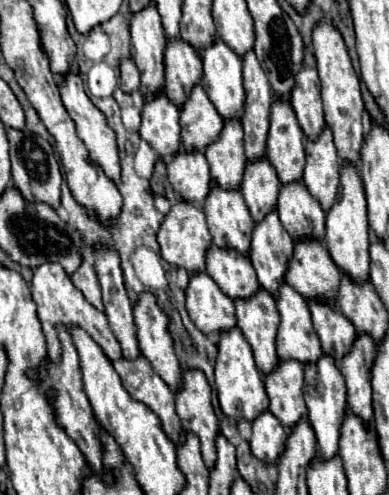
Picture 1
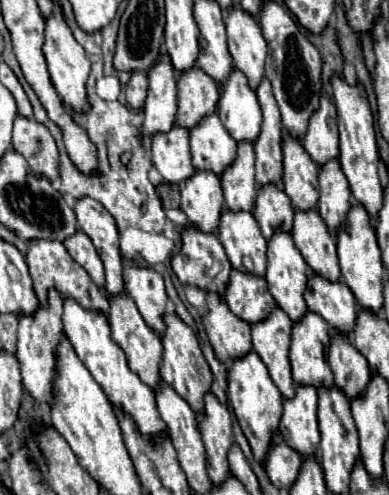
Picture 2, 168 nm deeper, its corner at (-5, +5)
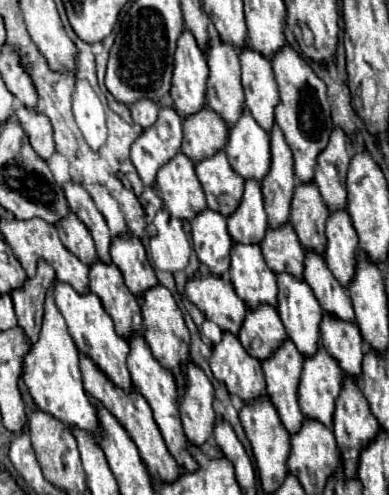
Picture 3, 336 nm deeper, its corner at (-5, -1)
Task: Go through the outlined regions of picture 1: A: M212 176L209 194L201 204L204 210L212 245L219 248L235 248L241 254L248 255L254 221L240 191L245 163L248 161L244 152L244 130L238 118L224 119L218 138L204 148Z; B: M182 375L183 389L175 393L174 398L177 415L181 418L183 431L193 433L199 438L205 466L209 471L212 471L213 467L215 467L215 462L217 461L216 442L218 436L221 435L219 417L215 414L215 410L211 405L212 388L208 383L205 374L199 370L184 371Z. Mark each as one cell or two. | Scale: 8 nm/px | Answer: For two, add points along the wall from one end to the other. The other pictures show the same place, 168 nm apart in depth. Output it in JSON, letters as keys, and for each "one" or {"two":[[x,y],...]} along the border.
{"A":{"two":[[212,180],[214,179],[223,188],[239,189]]},"B":"one"}

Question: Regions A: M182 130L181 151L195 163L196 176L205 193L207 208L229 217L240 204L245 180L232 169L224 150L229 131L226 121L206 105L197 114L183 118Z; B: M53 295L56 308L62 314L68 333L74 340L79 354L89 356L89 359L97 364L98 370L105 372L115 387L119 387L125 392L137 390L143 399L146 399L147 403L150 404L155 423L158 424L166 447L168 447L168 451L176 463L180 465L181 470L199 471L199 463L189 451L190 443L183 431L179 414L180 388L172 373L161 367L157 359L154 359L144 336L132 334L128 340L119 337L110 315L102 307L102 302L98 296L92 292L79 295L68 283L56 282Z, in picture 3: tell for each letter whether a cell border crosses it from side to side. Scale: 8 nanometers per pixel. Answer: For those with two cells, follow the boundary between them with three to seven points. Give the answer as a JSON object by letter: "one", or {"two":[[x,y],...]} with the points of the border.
{"A":{"two":[[223,150],[219,148],[209,156],[200,158],[195,163]]},"B":{"two":[[128,340],[129,350],[126,354],[126,368],[129,371],[130,380],[135,389]]}}

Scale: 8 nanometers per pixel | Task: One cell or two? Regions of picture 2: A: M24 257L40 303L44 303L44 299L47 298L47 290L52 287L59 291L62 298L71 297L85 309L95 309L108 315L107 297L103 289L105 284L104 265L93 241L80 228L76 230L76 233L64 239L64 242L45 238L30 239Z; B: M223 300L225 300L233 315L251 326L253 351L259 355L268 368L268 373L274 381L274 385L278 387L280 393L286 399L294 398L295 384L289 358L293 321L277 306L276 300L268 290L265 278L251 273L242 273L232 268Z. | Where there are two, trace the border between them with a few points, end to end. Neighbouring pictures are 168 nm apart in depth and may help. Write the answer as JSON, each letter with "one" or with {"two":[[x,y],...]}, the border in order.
{"A":{"two":[[63,242],[67,252],[102,289]]},"B":{"two":[[276,305],[267,317],[250,325]]}}

